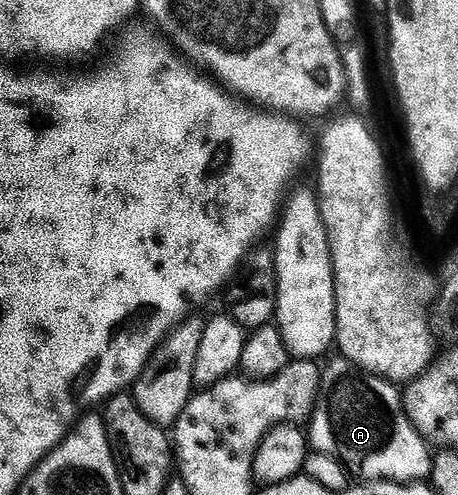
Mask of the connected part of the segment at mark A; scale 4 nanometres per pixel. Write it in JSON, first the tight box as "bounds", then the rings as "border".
{"bounds":[309,360,399,479],"border":[[[338,360],[325,369],[326,380],[319,386],[319,397],[309,418],[309,445],[316,453],[335,457],[352,478],[362,479],[363,465],[383,457],[399,441],[399,417],[395,417],[391,401],[379,393],[379,385],[386,383],[384,377]]]}

